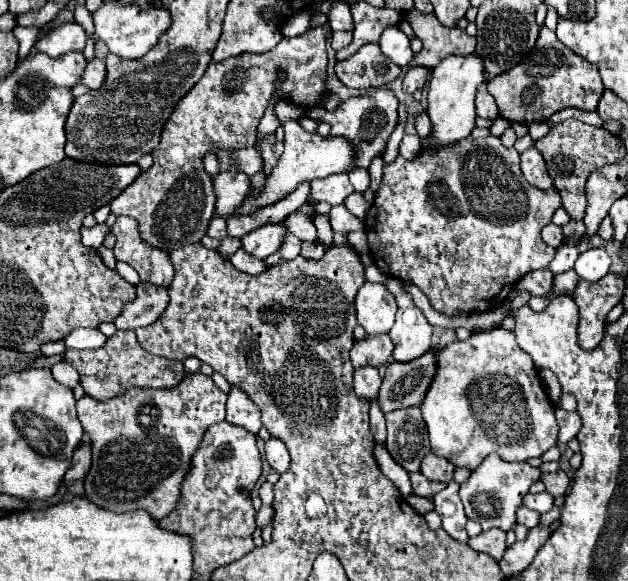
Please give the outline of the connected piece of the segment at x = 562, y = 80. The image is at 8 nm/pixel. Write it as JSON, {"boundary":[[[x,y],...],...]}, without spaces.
{"boundary":[[[546,25],[540,27],[540,33],[542,33],[542,65],[518,63],[510,71],[490,79],[488,83],[488,91],[496,99],[500,115],[512,123],[518,121],[530,125],[536,121],[546,121],[552,113],[566,107],[596,111],[604,91],[598,67],[594,63],[588,63],[584,57],[576,55],[568,47],[564,47],[558,41],[556,33],[550,31]]]}

